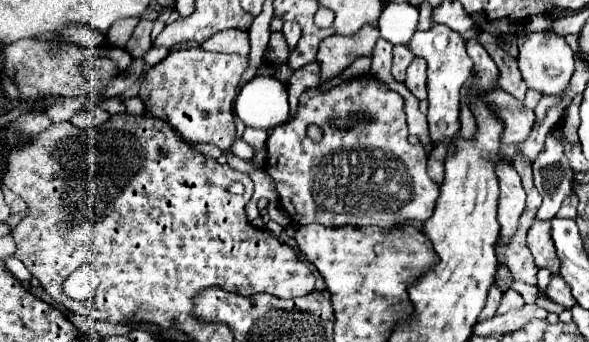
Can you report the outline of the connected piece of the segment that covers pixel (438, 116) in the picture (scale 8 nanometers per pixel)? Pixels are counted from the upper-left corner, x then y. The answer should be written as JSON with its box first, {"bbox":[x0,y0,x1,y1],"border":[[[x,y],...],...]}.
{"bbox":[410,24,472,142],"border":[[[434,24],[426,32],[416,32],[410,40],[410,48],[416,56],[428,62],[428,128],[432,142],[452,138],[460,130],[460,88],[472,76],[472,60],[466,54],[466,38],[448,28],[446,24]]]}

